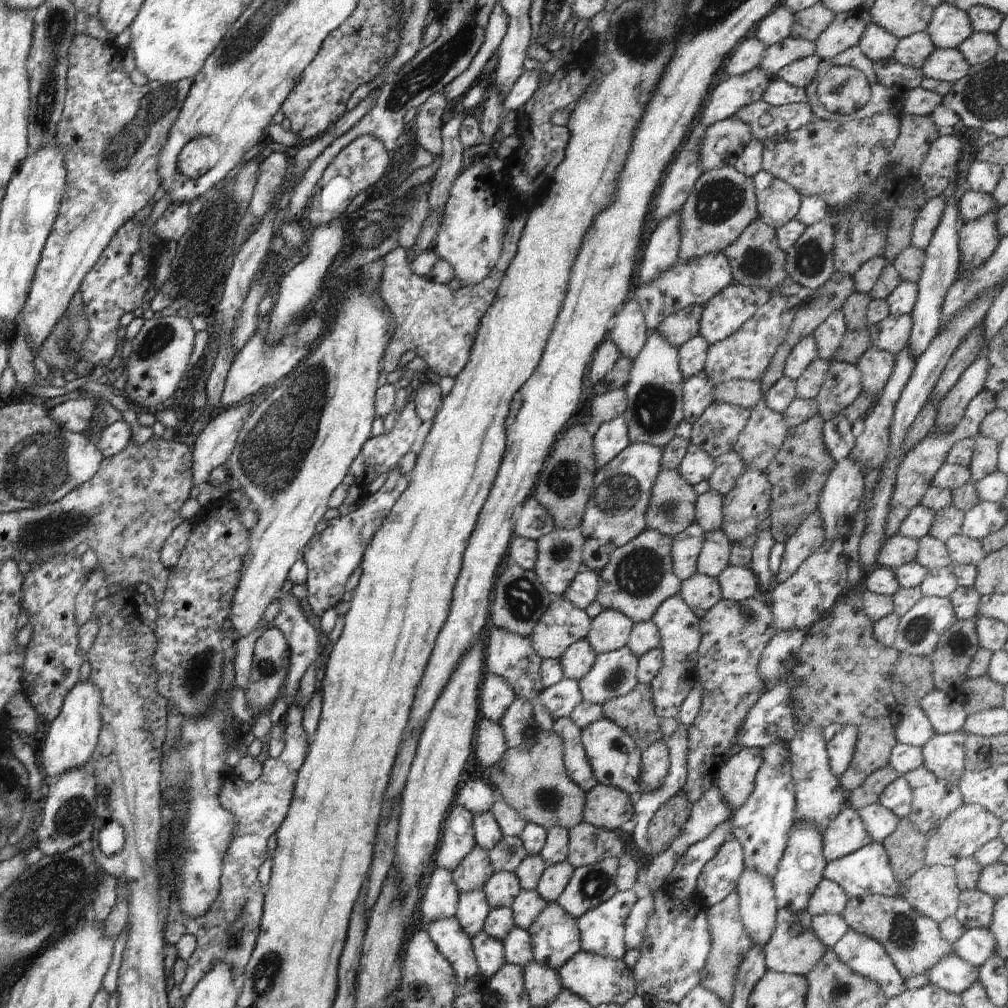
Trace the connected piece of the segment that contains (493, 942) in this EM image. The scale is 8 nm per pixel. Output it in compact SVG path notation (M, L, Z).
M483 930L471 938L475 959L480 967L481 974L487 980L505 963L503 942L488 936Z

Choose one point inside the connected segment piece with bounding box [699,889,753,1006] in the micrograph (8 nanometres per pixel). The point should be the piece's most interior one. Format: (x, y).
(730, 943)

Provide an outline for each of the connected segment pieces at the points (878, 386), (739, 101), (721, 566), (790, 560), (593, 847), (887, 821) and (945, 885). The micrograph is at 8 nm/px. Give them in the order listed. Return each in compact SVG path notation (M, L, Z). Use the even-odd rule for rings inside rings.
M870 346L856 364L861 372L862 391L878 398L891 375L894 363L895 358L891 352Z
M763 68L749 70L746 74L736 75L722 80L702 104L702 110L696 122L713 125L715 122L734 117L746 105L761 100L770 83L778 79Z
M721 528L705 532L702 548L697 558L697 572L716 579L729 565L730 549L729 538Z
M816 510L785 542L782 562L778 574L775 574L776 580L779 583L788 580L798 570L798 567L824 544L825 540L825 530Z
M582 821L569 830L568 861L574 868L620 858L625 852L622 840L614 832Z
M874 803L857 810L868 834L874 841L882 842L891 835L900 820L890 809Z
M925 864L914 871L904 882L899 883L898 896L908 901L918 912L934 919L938 924L945 918L955 916L959 905L957 874L954 867Z

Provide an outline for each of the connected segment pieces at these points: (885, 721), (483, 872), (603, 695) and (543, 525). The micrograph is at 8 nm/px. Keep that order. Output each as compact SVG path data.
M879 717L860 725L857 727L857 735L852 762L848 765L846 772L839 778L839 786L846 795L856 790L875 770L888 765L893 746L898 743L889 717Z
M476 845L451 873L459 893L482 891L494 873L489 852Z
M627 646L596 655L590 672L578 680L583 700L603 705L628 694L638 683L637 657Z
M533 496L517 509L514 522L514 536L535 541L555 529L552 515Z

